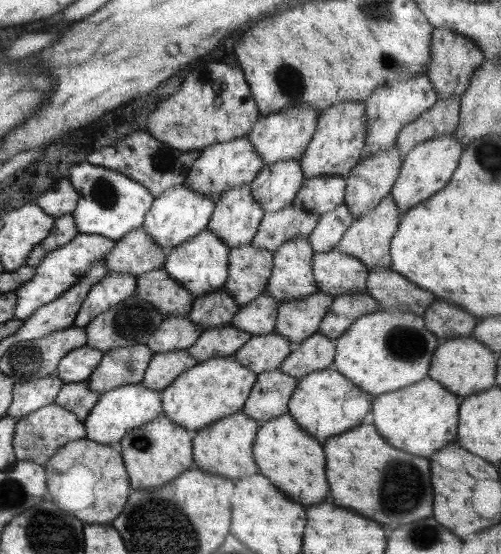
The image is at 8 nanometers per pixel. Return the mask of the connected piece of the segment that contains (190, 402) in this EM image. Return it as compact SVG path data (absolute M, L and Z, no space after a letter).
M233 356L212 357L197 362L159 391L161 410L173 424L194 434L216 420L240 411L256 382L256 377L257 374L234 361Z

